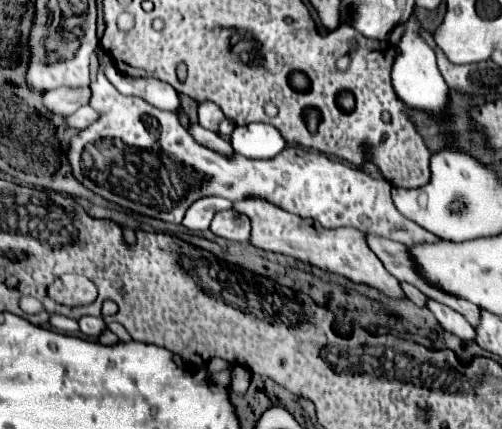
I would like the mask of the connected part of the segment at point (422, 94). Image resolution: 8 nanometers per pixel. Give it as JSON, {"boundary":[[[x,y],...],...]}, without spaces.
{"boundary":[[[411,16],[409,22],[407,22],[407,32],[405,32],[403,40],[397,44],[397,56],[391,71],[393,88],[395,88],[397,96],[407,106],[419,108],[419,110],[425,110],[425,112],[433,112],[433,114],[443,114],[449,88],[447,88],[439,68],[437,68],[433,48],[423,38],[419,38],[417,30],[419,30],[419,22],[417,22],[415,16]]]}

